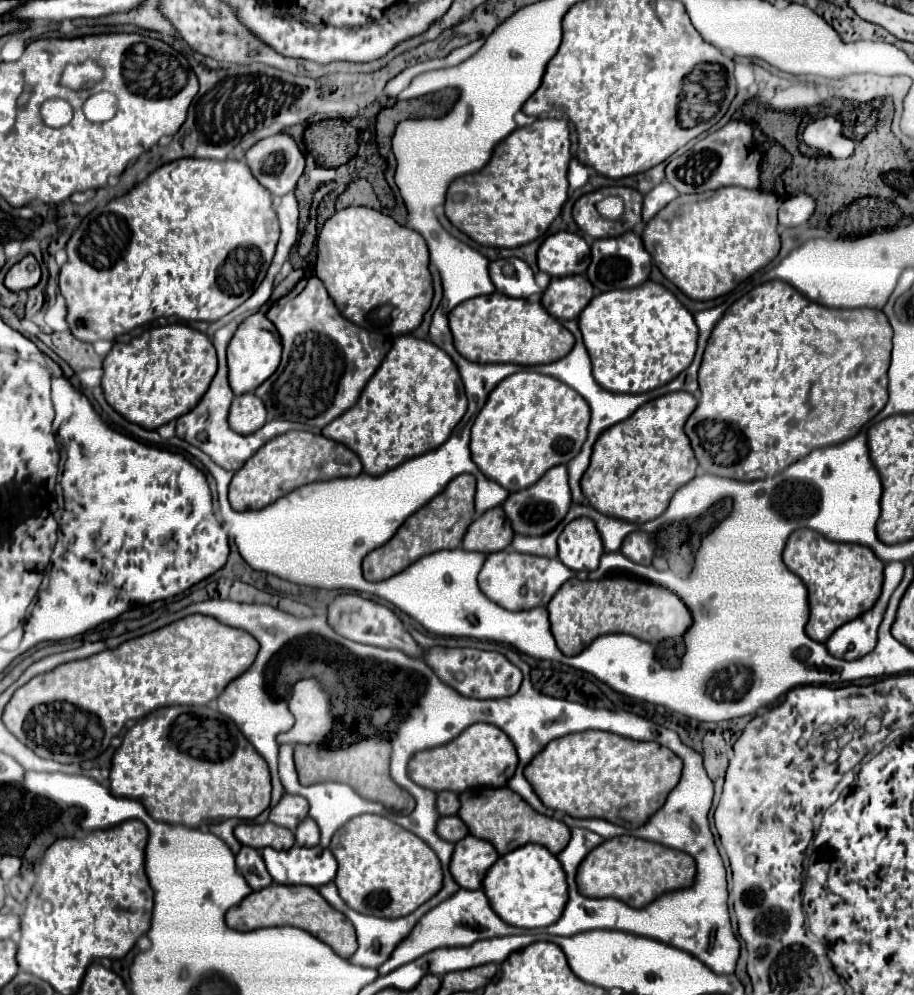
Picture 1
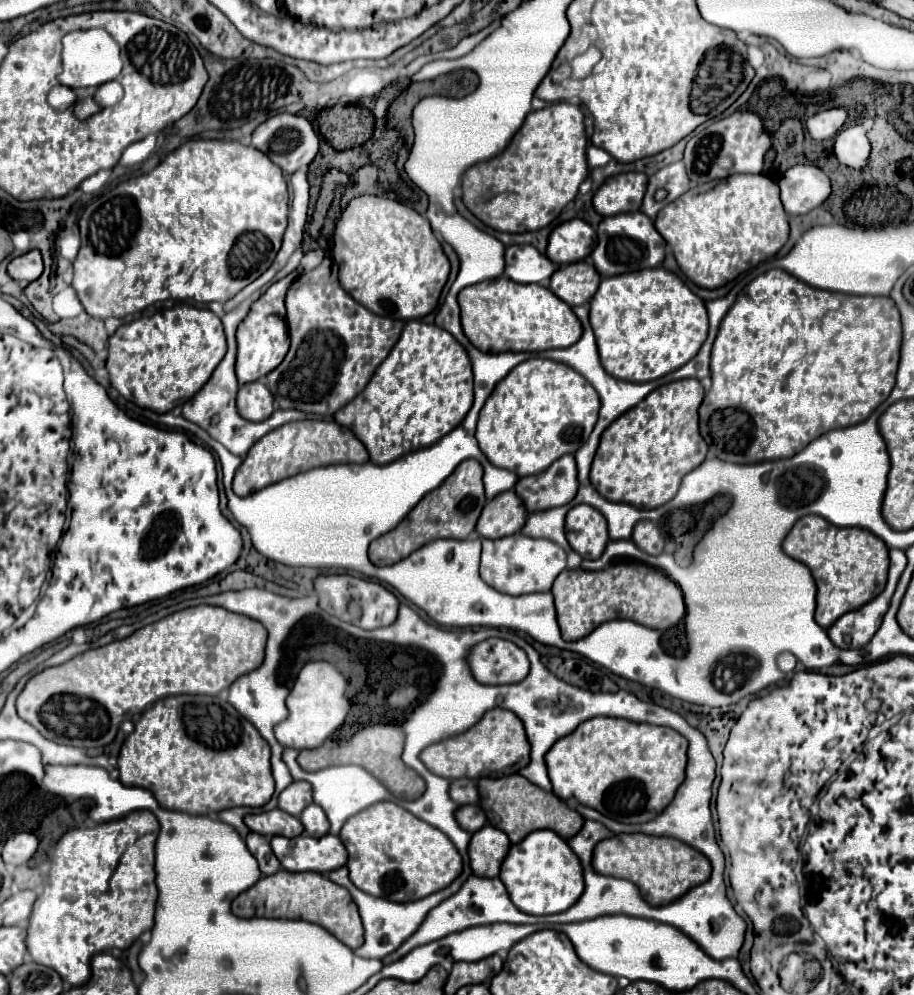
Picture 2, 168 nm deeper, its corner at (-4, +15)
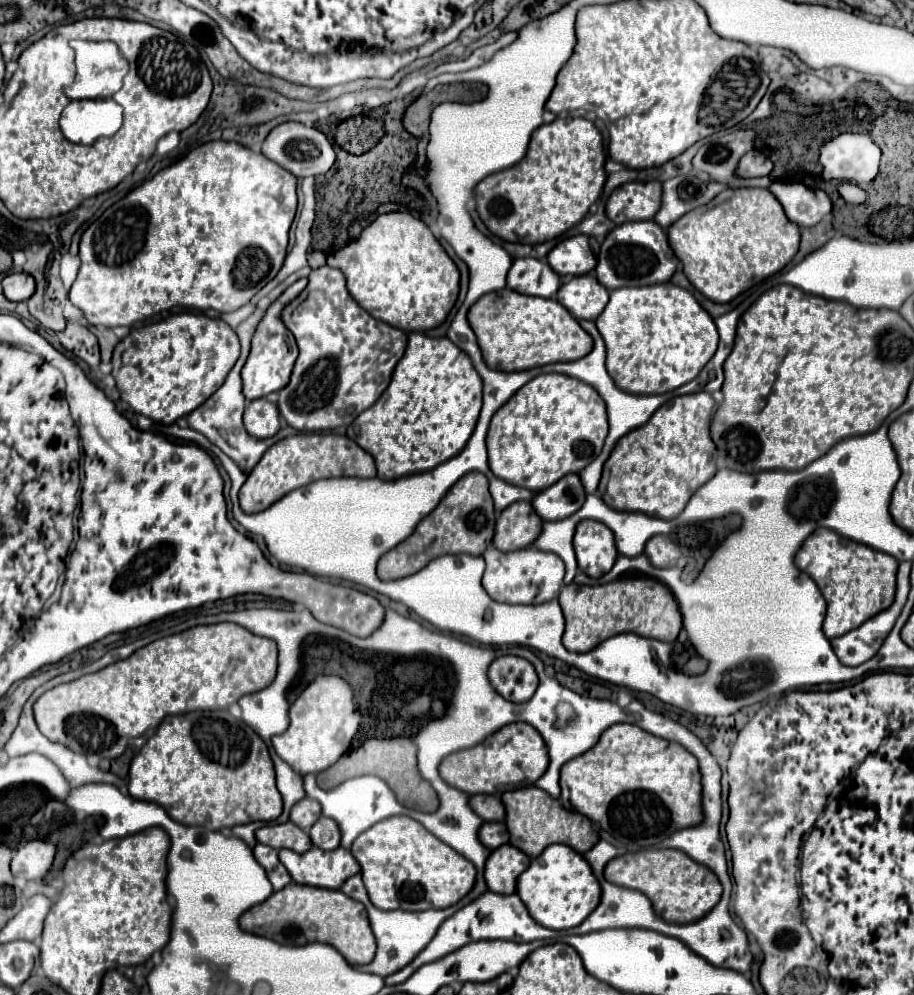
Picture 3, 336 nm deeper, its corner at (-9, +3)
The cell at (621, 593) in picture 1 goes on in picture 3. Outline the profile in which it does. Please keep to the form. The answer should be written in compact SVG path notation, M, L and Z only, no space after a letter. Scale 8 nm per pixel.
M617 579L597 587L571 583L561 589L559 603L565 615L563 645L575 653L591 651L607 637L619 633L637 633L641 637L673 643L681 631L681 613L677 601L673 593L657 579Z

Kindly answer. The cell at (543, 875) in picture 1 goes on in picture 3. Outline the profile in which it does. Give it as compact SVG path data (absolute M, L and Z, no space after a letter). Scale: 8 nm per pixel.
M551 845L531 861L531 867L521 873L517 895L527 905L531 917L547 929L571 929L583 923L599 905L601 887L595 879L591 865L581 853L569 845Z

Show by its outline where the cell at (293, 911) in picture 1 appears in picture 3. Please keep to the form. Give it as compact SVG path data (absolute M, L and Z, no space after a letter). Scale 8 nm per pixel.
M291 883L281 891L275 891L267 901L251 907L239 917L243 931L267 937L281 945L307 945L327 943L335 947L349 965L367 965L375 957L375 935L369 925L363 903L347 897L343 891L305 887Z

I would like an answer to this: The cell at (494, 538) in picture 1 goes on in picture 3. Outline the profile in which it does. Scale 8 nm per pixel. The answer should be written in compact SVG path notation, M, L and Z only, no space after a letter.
M517 501L509 505L495 523L493 545L503 551L525 549L541 533L541 517L535 513L533 505L527 501Z

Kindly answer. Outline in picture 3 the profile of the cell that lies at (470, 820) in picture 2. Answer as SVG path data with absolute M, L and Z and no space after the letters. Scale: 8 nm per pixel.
M495 821L485 823L479 831L479 837L481 837L483 845L489 849L497 849L497 847L509 843L509 831L507 831L505 823L495 823Z

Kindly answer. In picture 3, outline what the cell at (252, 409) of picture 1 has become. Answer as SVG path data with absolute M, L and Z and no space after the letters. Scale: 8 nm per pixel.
M255 399L247 405L243 423L245 423L247 433L257 439L273 437L281 429L279 409L277 409L277 405L269 403L267 399Z

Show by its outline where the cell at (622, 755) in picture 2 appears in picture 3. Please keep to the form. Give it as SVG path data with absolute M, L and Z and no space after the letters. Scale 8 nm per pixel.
M615 723L603 731L599 743L587 753L567 761L561 767L561 803L609 831L621 843L635 843L643 849L657 847L679 829L695 827L703 821L701 773L697 759L679 743L655 737L637 725Z

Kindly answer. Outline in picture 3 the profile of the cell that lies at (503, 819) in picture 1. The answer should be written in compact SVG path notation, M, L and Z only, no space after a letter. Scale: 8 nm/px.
M535 785L507 791L507 793L503 793L501 799L503 799L503 805L507 809L505 825L511 833L509 843L523 849L523 853L527 853L529 857L539 857L545 851L545 847L553 845L553 843L571 845L575 851L587 853L599 841L599 833L587 817L573 813L573 811L567 811L559 803L559 799L553 799L549 793L545 793L543 789L539 789Z

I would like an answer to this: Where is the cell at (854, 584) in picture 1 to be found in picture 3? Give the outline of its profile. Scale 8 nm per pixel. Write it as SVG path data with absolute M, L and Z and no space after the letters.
M817 527L803 543L795 555L795 565L805 571L821 589L827 601L827 617L823 621L825 637L841 637L873 615L885 611L895 599L895 577L897 577L897 559L875 551L867 545L845 539L843 535Z

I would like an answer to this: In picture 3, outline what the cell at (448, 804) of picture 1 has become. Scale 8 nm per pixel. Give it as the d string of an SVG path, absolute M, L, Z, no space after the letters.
M473 795L471 807L483 821L505 821L505 807L499 795Z

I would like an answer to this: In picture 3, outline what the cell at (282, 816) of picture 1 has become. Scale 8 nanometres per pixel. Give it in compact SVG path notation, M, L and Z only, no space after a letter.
M305 797L303 801L295 803L291 809L291 821L303 827L303 831L307 831L319 817L321 817L321 805L311 797Z

